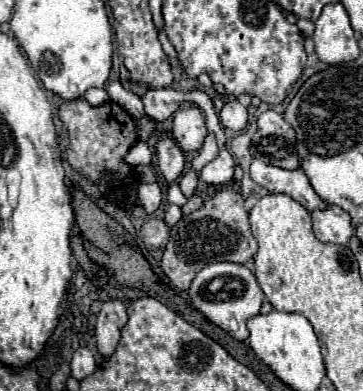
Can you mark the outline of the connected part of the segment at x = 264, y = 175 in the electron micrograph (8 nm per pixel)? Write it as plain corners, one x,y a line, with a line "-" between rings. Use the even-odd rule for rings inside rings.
256,158
256,160
252,160
250,176
256,184
266,188
268,192
288,194
290,198
300,202
308,212
310,210
322,210
322,206
326,206
326,202
322,202
318,198
318,194
314,192
310,180
302,168
284,170
284,168
264,164
262,160

